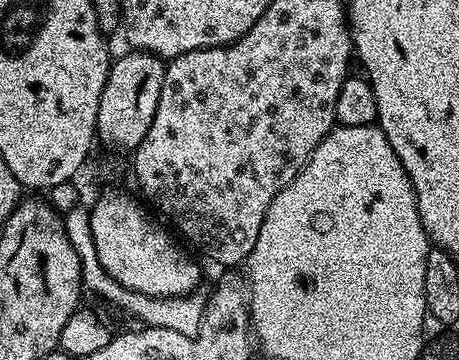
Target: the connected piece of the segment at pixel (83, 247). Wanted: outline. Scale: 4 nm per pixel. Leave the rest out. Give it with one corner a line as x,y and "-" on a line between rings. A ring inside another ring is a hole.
78,203
78,205
71,207
63,215
67,239
71,243
71,247
75,247
75,251
79,255
82,286
88,292
90,289
91,292
98,293
101,297
106,297
111,304
119,305
121,308
126,309
131,316
138,317
141,320
138,322
142,326
167,327
171,331
179,331
188,337
200,334
203,329
203,301
200,301
197,295
186,295
184,297
152,297
151,295
143,295
139,291
131,291
127,287
115,283
115,279
111,279
111,275
107,275
107,271
103,271
103,263
99,263
99,255
95,253
95,239
91,235
91,215
89,210
90,206
88,204

